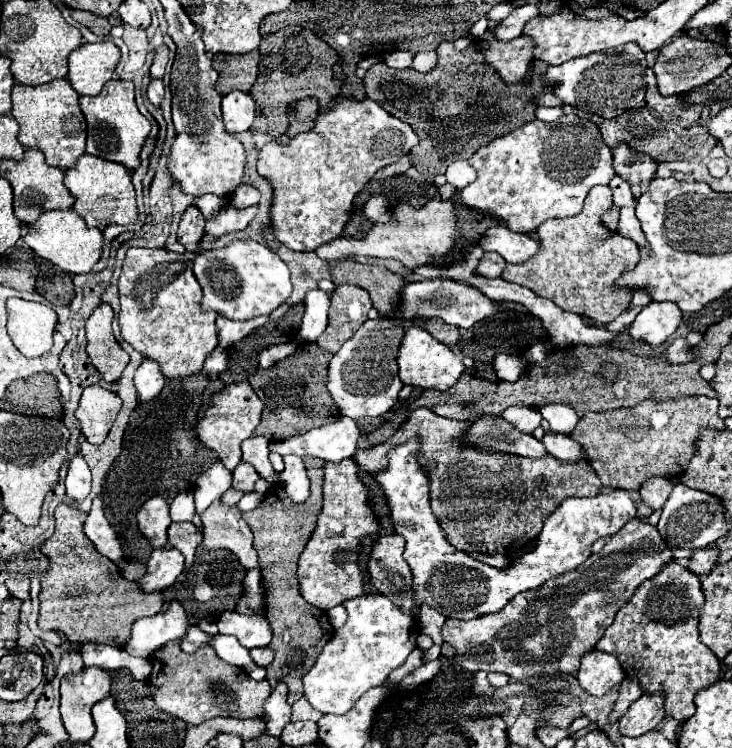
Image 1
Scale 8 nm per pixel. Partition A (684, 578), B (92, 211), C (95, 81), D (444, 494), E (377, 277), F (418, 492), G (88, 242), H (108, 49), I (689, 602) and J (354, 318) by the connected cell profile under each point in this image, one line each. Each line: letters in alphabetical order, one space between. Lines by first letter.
A I
B
C H
D
E
F
G
J

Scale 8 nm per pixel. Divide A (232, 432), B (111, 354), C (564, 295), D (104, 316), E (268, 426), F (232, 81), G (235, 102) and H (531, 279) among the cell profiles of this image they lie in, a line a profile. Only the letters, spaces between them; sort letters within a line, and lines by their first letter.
A
B D
C H
E
F
G

